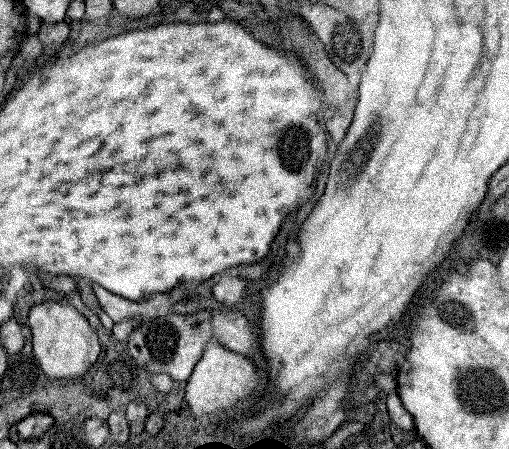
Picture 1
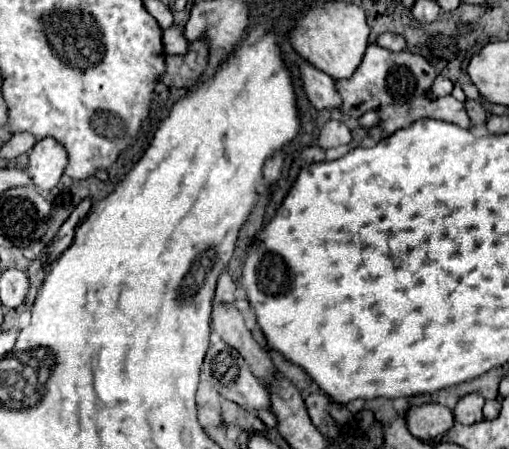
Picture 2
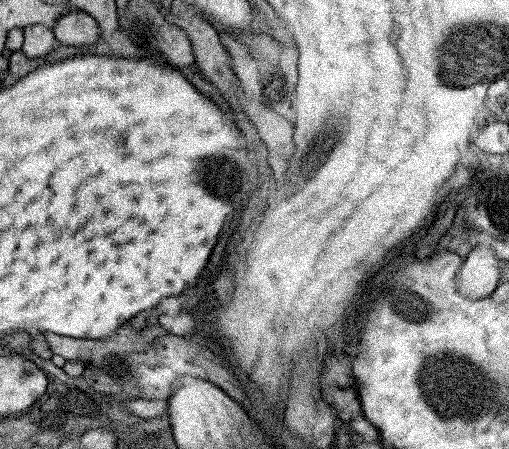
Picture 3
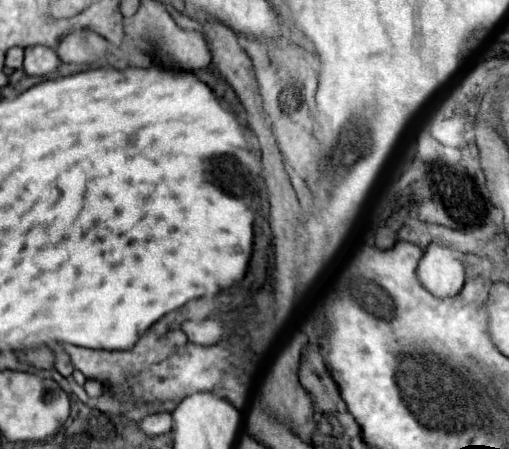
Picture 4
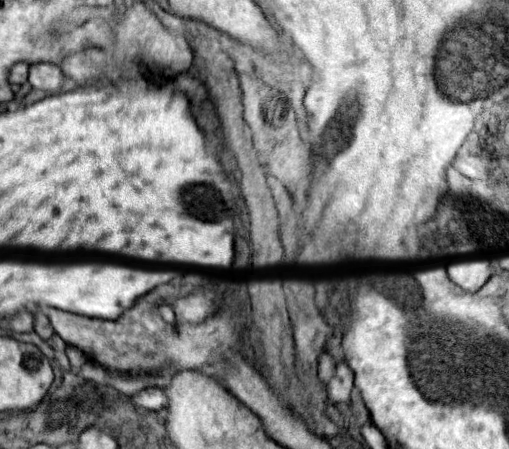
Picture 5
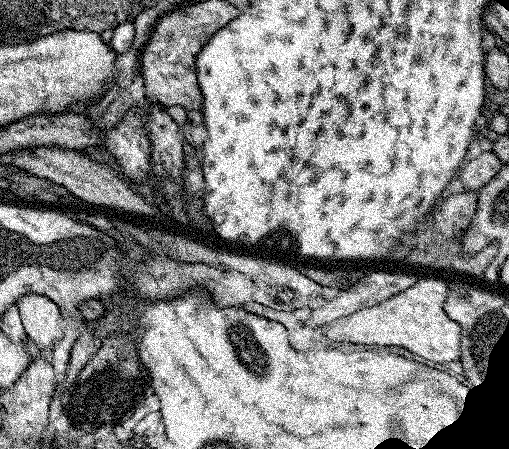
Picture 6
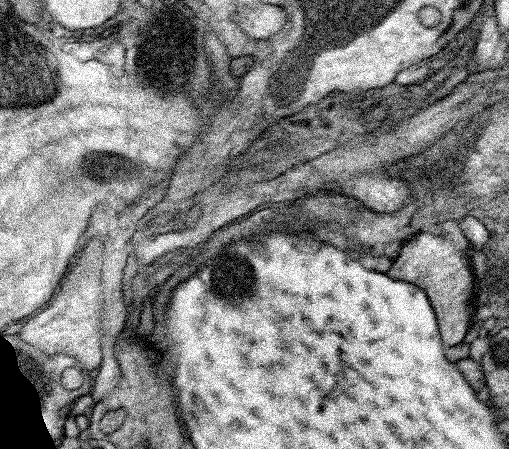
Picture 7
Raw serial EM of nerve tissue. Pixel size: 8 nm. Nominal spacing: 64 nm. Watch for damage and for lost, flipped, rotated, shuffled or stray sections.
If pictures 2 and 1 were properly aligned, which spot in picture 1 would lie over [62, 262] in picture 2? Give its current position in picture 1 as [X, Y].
[499, 157]

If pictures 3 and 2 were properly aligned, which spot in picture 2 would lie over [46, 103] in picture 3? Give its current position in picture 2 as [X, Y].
[461, 352]

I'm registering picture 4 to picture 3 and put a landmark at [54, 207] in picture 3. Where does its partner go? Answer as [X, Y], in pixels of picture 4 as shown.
[62, 206]

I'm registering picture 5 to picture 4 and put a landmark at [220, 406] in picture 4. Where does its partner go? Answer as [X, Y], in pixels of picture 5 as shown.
[209, 383]

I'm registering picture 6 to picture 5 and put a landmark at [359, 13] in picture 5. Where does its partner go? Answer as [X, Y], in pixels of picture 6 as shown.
[319, 420]

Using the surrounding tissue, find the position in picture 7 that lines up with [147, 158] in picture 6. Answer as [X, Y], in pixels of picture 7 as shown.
[373, 207]

